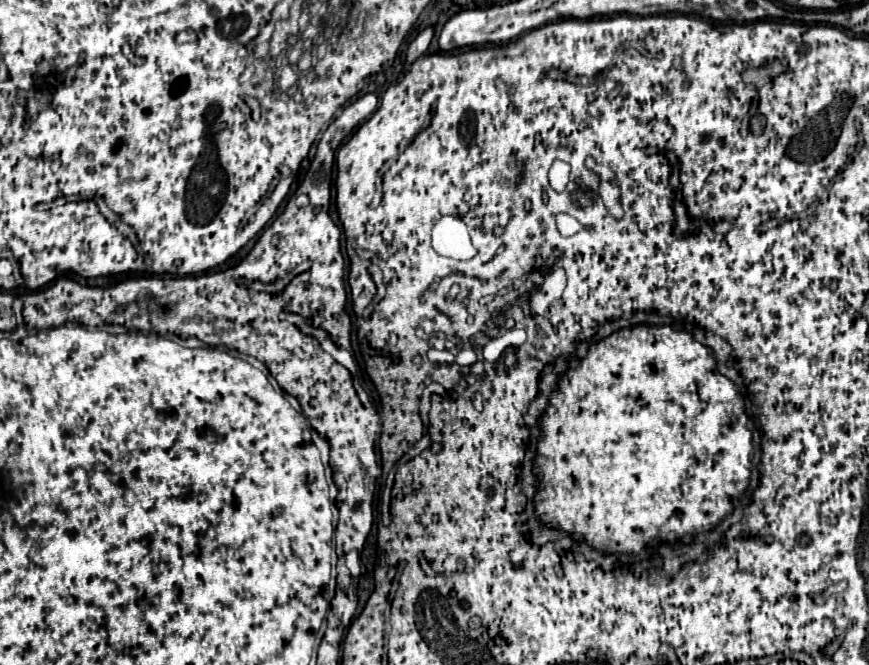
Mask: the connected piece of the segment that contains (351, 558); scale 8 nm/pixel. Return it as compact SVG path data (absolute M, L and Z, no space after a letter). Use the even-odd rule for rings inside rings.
M351 551L345 555L346 565L350 571L352 579L361 574L360 555L358 551Z

